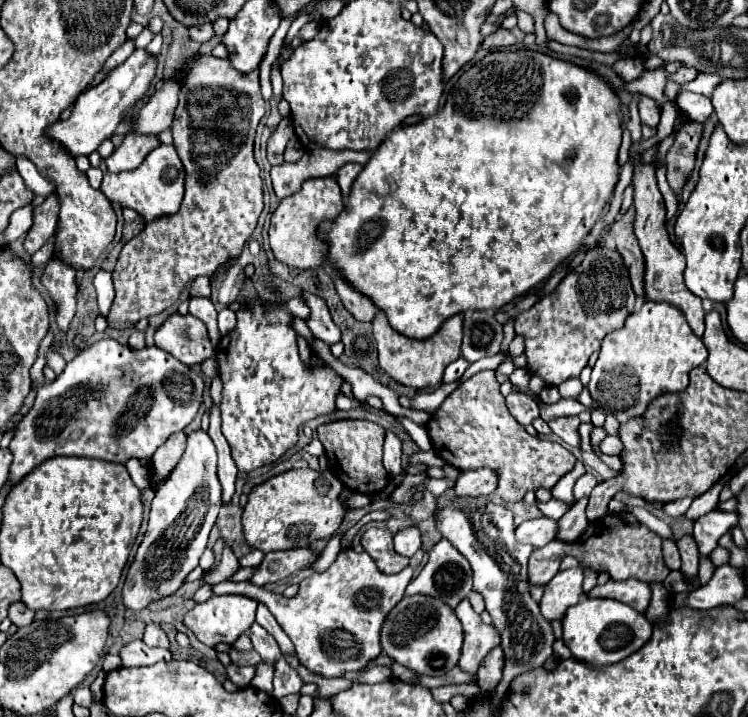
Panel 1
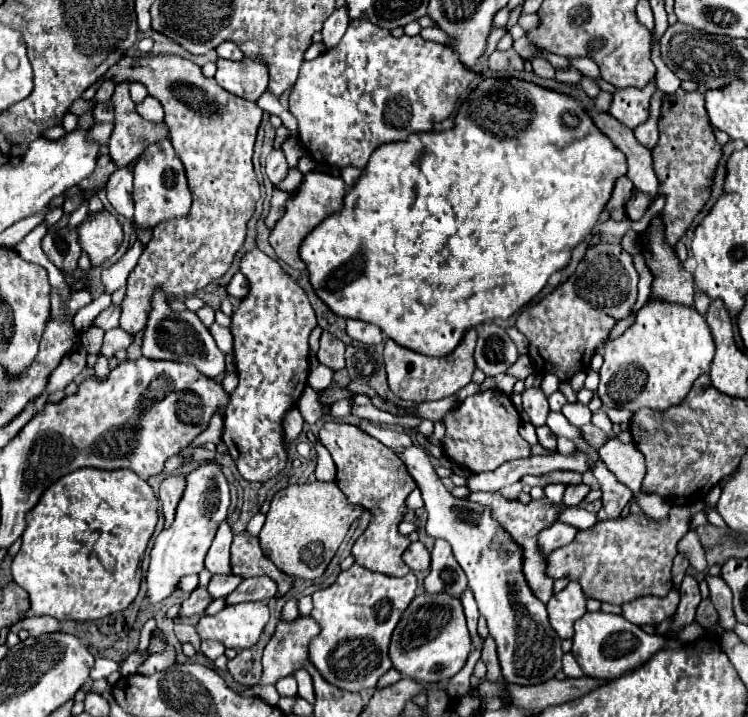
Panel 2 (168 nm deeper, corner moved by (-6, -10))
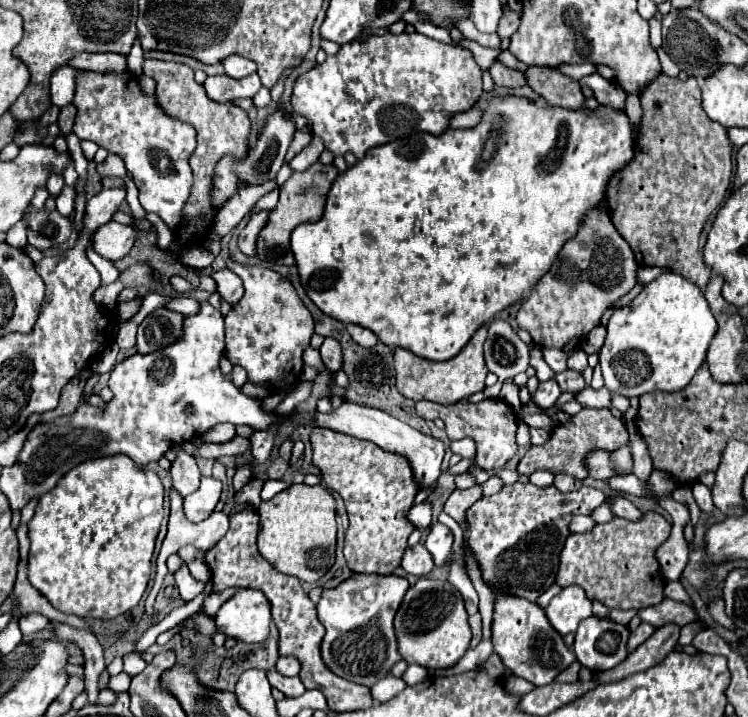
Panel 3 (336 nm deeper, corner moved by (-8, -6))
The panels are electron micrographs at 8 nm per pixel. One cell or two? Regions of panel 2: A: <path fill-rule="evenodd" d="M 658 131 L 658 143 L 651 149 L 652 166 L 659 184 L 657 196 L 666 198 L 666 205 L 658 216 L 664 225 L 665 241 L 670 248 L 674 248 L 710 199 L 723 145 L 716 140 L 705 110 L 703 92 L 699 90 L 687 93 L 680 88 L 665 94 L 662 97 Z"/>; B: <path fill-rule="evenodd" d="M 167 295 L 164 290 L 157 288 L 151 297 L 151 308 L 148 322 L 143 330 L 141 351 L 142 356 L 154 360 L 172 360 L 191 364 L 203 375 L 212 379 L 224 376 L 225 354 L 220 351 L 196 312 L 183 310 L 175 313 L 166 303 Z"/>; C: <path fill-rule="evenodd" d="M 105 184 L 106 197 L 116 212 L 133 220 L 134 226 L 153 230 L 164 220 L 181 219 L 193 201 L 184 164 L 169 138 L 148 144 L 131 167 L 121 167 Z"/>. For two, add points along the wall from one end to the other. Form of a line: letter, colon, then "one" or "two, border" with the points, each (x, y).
A: one
B: one
C: two, border (130, 167), (132, 173), (133, 219)

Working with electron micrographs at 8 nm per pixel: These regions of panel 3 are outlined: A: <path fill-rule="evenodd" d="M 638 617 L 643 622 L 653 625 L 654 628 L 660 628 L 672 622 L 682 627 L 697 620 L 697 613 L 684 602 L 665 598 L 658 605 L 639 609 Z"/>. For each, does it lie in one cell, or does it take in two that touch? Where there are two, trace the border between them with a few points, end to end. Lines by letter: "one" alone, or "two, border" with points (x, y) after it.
A: one

